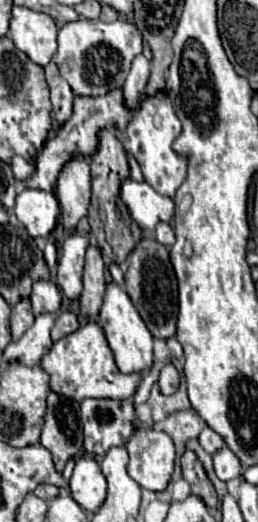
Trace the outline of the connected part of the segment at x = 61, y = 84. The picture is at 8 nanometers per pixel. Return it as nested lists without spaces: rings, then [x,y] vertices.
[[[49,62],[45,66],[45,76],[47,76],[47,84],[51,90],[51,104],[53,104],[53,130],[51,130],[51,134],[55,134],[55,130],[71,118],[75,96],[73,96],[73,90],[69,88],[69,84],[61,78],[55,62]]]

